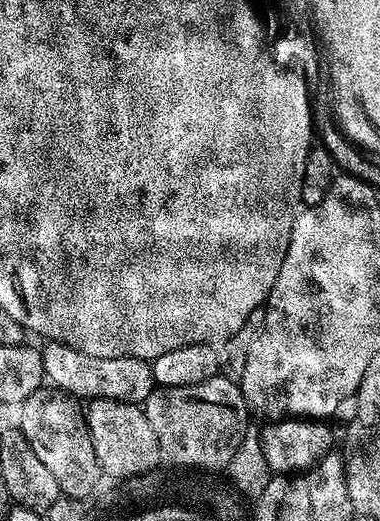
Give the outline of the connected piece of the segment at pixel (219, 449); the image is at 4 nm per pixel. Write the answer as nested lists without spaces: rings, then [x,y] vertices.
[[[219,375],[206,379],[206,383],[194,383],[191,387],[157,387],[153,389],[142,406],[154,435],[163,443],[164,449],[175,457],[175,462],[195,462],[196,471],[204,469],[223,470],[234,459],[234,451],[244,442],[244,434],[249,432],[250,410],[237,382]]]

